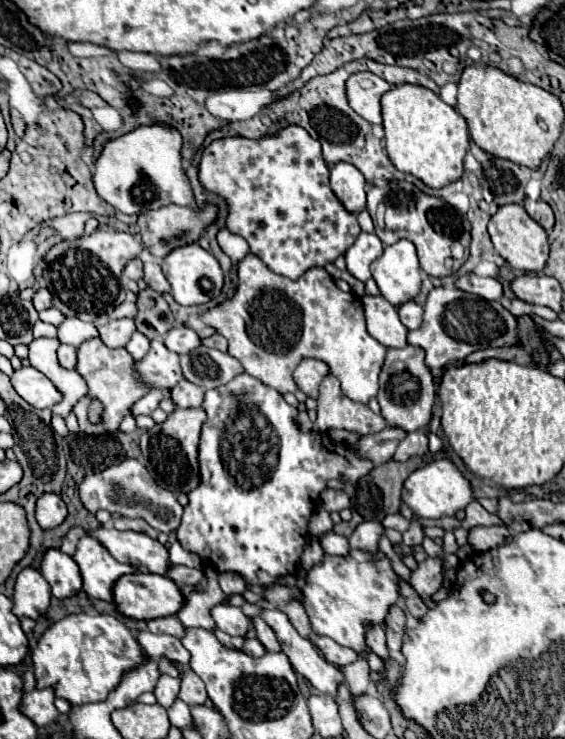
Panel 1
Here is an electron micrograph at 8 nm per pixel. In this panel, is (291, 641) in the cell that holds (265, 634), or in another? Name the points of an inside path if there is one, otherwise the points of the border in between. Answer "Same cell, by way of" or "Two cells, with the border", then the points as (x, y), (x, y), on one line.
Two cells, with the border (260, 615), (264, 622), (276, 633), (281, 651)

